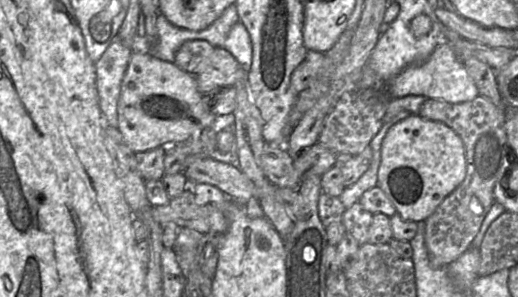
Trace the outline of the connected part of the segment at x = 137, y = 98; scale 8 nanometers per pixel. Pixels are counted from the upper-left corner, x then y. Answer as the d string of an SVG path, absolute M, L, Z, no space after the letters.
M134 50L121 83L118 101L118 126L124 141L134 153L160 146L176 145L188 140L205 128L210 128L217 116L206 105L205 95L197 86L196 77L179 68L174 62L162 61L146 50Z

